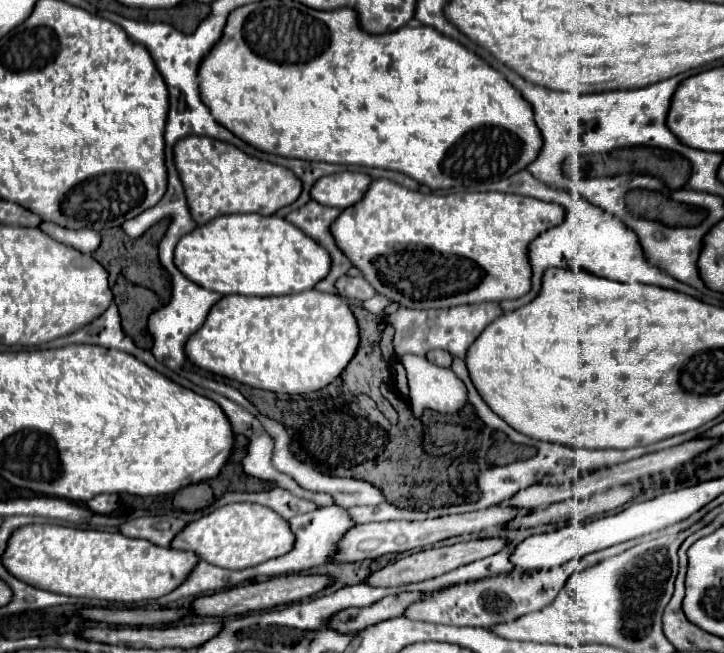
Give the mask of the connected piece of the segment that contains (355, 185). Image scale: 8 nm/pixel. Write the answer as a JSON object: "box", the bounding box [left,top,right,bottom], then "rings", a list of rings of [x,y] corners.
{"box":[311,172,373,210],"rings":[[[339,172],[339,174],[323,176],[321,180],[317,180],[317,184],[311,190],[311,196],[323,206],[335,206],[345,210],[357,204],[365,196],[371,182],[373,178],[369,174]]]}

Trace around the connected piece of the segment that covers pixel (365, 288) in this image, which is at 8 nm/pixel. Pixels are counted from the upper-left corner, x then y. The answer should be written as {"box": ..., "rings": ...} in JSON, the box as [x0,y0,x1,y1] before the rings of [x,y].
{"box":[337,276,375,300],"rings":[[[343,276],[341,280],[337,280],[337,290],[339,290],[339,296],[343,296],[343,298],[365,300],[365,298],[375,296],[375,288],[361,276],[357,276],[357,278]]]}

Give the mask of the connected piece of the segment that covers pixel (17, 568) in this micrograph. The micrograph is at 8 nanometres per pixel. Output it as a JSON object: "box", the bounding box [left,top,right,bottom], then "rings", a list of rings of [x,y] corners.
{"box":[5,524,199,602],"rings":[[[31,524],[13,532],[5,550],[5,568],[41,590],[79,598],[135,598],[109,602],[141,602],[161,598],[185,582],[199,562],[193,552],[161,548],[149,540],[127,538],[121,532],[79,530],[57,524]]]}

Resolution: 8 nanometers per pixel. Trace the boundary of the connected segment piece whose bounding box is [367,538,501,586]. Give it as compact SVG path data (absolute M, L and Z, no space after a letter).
M481 538L481 540L469 540L469 542L459 542L453 546L443 546L443 548L431 548L431 550L421 550L421 552L413 552L389 566L385 566L383 570L371 574L371 578L367 578L367 584L377 584L377 586L401 586L401 584L409 584L409 582L419 582L419 580L427 580L439 574L445 574L453 568L459 568L463 564L487 558L495 552L501 550L501 538Z

